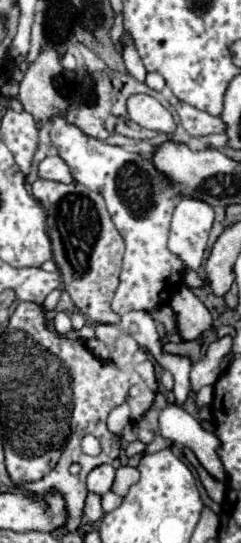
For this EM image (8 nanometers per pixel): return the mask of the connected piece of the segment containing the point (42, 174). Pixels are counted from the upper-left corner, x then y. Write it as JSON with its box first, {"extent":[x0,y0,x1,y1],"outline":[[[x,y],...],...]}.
{"extent":[38,156,72,184],"outline":[[[46,156],[38,166],[38,178],[56,180],[56,182],[64,182],[64,184],[72,182],[68,166],[64,164],[64,160],[60,156]]]}

